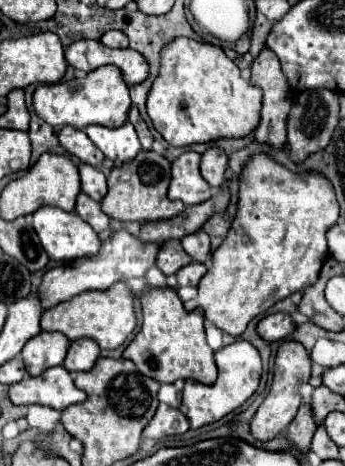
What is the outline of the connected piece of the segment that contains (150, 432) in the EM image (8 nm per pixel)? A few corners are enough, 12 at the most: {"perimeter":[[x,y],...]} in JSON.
{"perimeter":[[161,403],[143,437],[163,439],[189,431],[177,407]]}

